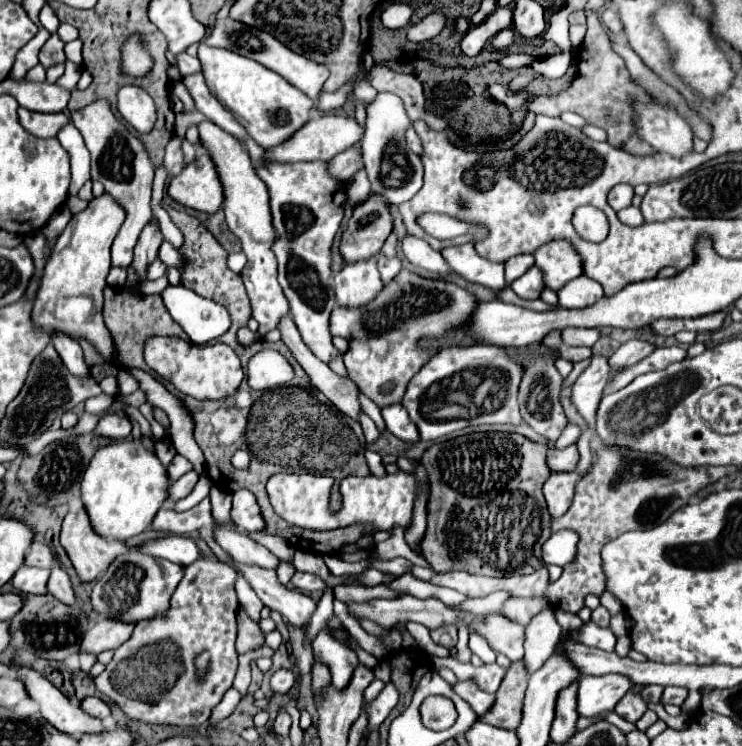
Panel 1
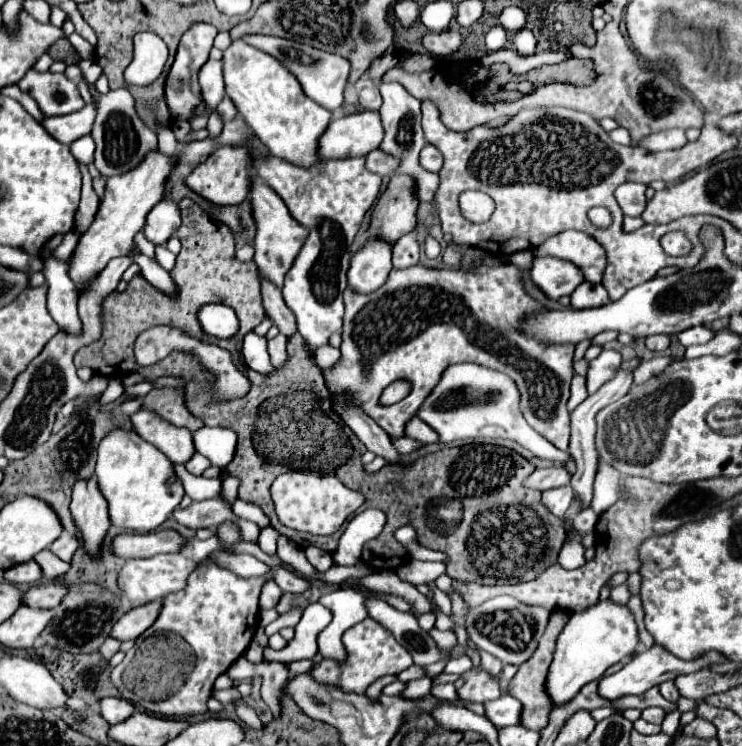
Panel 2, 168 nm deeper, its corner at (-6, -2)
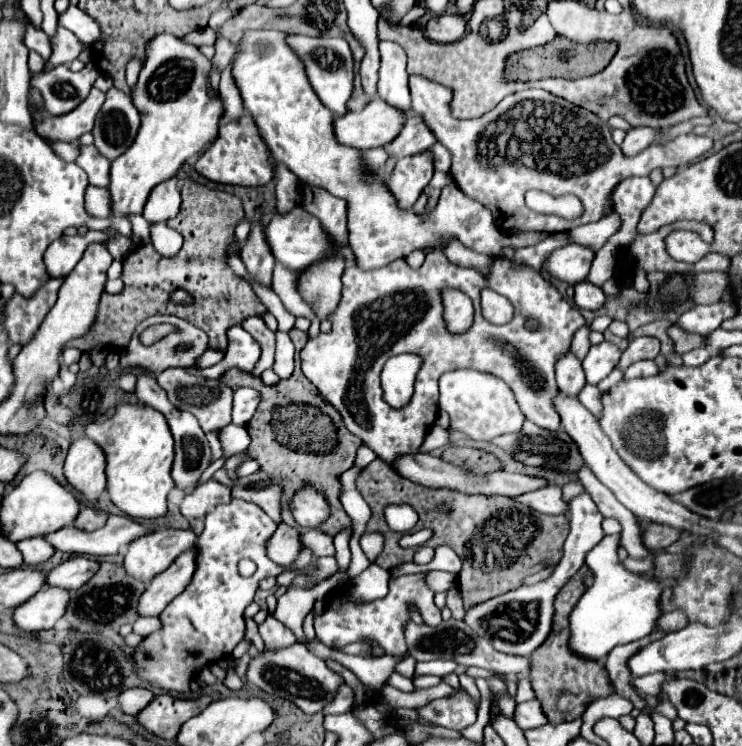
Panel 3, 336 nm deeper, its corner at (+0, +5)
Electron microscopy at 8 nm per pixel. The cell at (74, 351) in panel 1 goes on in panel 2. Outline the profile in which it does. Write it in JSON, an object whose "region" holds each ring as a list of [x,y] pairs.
{"region":[[[54,257],[44,261],[44,275],[46,275],[46,283],[48,283],[48,311],[52,315],[52,319],[58,323],[60,331],[68,333],[68,335],[82,335],[82,321],[78,319],[78,293],[74,283],[68,277],[68,265],[66,261],[56,261]]]}

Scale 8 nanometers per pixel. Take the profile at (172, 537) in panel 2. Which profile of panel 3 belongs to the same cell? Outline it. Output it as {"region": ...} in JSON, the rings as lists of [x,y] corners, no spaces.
{"region":[[[110,516],[106,526],[94,532],[86,532],[76,526],[64,526],[42,538],[48,540],[58,552],[110,556],[122,552],[126,544],[130,544],[134,538],[146,532],[146,528],[142,528],[138,522],[126,516]]]}

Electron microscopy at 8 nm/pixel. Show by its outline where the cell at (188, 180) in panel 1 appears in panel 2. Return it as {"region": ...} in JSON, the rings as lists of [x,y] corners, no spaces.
{"region":[[[224,145],[218,147],[204,163],[200,163],[188,177],[186,177],[186,187],[198,193],[200,197],[208,199],[214,205],[240,205],[248,193],[250,193],[250,157],[244,147],[232,147]]]}

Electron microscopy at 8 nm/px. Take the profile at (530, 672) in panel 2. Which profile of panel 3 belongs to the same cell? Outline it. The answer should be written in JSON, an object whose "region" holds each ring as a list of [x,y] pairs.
{"region":[[[572,578],[556,596],[556,614],[554,614],[554,626],[548,636],[548,640],[530,656],[532,658],[532,672],[530,682],[536,692],[536,698],[542,702],[544,714],[552,724],[558,722],[570,722],[580,718],[586,708],[610,694],[614,694],[612,682],[608,678],[608,672],[600,660],[584,660],[582,656],[576,656],[568,648],[568,616],[572,608],[576,606],[576,600],[586,592],[586,586],[580,578]]]}

